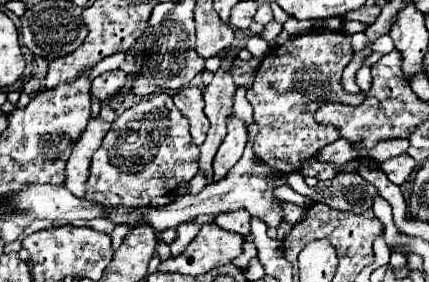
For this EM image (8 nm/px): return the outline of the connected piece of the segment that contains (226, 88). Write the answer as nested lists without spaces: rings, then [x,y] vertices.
[[[224,54],[222,64],[218,72],[214,72],[212,82],[208,84],[204,92],[204,102],[206,102],[206,116],[210,120],[210,132],[206,136],[206,142],[200,148],[200,170],[206,172],[206,182],[212,182],[212,160],[214,154],[220,146],[220,142],[226,136],[226,122],[232,116],[232,104],[234,104],[234,92],[236,84],[232,80],[232,66],[234,66],[236,54]]]

